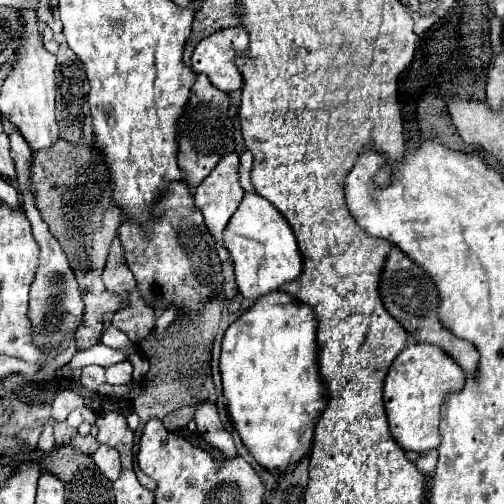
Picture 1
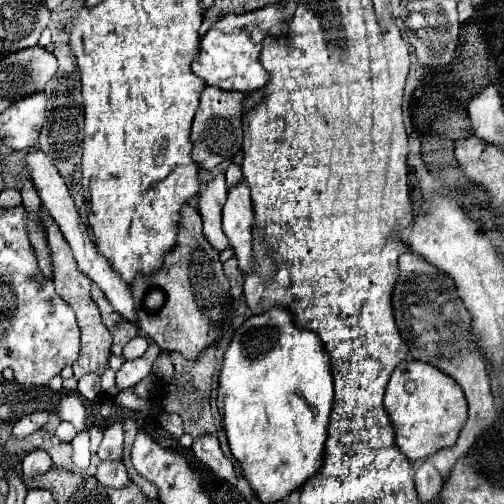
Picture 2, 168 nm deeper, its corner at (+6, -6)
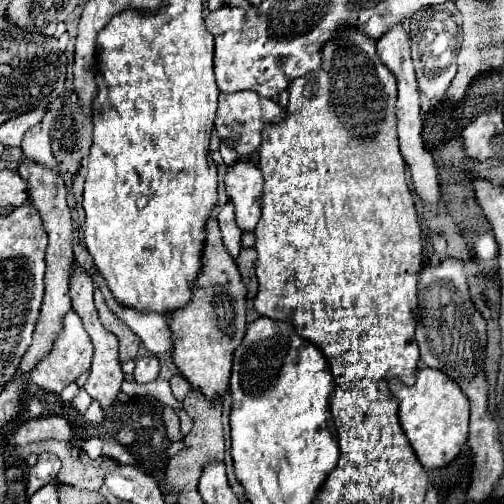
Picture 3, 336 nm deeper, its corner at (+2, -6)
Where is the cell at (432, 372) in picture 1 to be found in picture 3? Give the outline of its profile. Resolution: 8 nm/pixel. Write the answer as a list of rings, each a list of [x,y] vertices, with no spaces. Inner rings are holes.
[[[422,368],[418,372],[418,380],[414,386],[406,386],[400,380],[390,382],[392,394],[398,398],[400,408],[400,424],[424,468],[440,468],[452,462],[466,438],[468,438],[468,420],[470,420],[470,404],[466,394],[450,380],[444,372],[434,368]]]

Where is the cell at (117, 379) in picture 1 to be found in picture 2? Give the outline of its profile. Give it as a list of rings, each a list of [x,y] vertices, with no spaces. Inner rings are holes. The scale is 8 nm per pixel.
[[[150,344],[146,354],[134,360],[126,360],[122,364],[122,368],[116,372],[116,390],[124,390],[124,388],[132,388],[138,382],[142,382],[150,372],[152,372],[152,364],[158,358],[162,350],[158,348],[158,344]]]

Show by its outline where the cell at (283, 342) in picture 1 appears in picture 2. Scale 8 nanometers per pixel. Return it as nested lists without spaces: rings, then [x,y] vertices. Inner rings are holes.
[[[272,308],[258,316],[250,316],[234,332],[220,370],[218,404],[232,456],[240,462],[244,476],[262,502],[282,500],[290,490],[302,486],[322,466],[332,396],[330,358],[324,344],[314,332],[298,328],[286,308]]]

